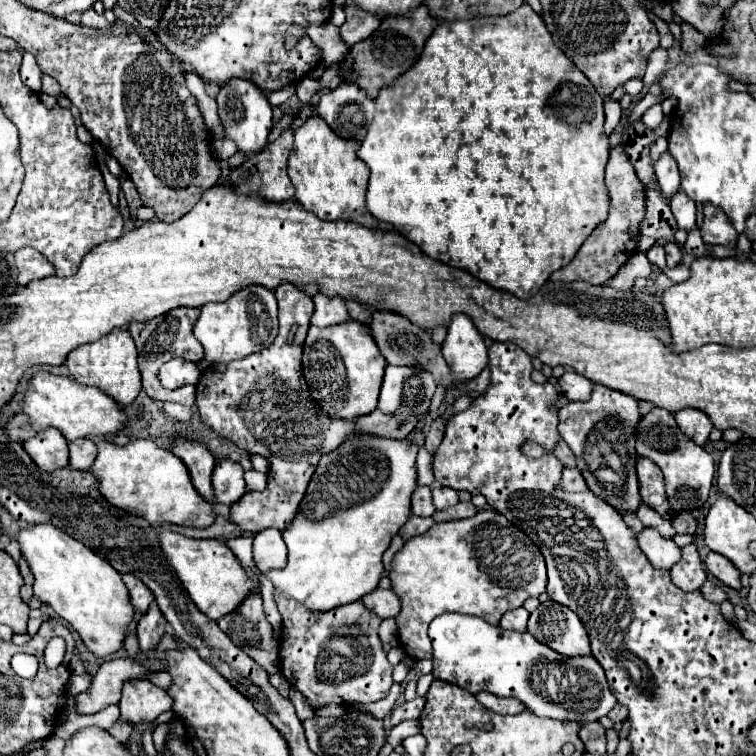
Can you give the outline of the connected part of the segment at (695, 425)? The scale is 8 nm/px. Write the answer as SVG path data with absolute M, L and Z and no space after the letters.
M684 408L684 410L676 412L674 418L676 418L680 430L690 440L694 440L700 446L704 446L708 442L708 436L710 436L714 426L712 426L712 422L710 422L710 418L706 414L700 414L700 410L696 410L696 408Z

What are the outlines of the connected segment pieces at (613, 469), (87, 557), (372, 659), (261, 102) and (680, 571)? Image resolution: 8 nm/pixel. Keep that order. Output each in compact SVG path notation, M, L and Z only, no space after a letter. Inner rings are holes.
M594 384L592 398L588 402L568 402L564 408L560 408L558 416L560 416L558 430L562 434L562 440L570 446L574 456L582 460L582 462L578 462L578 470L582 472L588 490L594 492L594 496L606 500L620 514L636 512L642 504L640 488L638 488L638 476L636 476L636 448L634 448L636 446L634 444L634 432L636 432L638 422L642 420L640 402L634 396L628 396L624 392L612 390L612 388L602 386L602 384ZM600 468L602 468L602 478L596 474Z
M30 524L20 528L14 540L20 544L22 558L34 574L34 598L48 604L60 618L74 626L88 650L98 658L120 650L126 626L134 616L122 576L106 560L54 524Z
M274 596L282 614L282 674L296 690L300 690L308 704L318 710L328 704L356 706L382 700L392 686L392 664L382 650L378 638L380 618L362 602L352 602L324 614L312 614L304 606L284 596Z
M230 80L222 86L216 102L218 116L224 126L224 138L232 140L238 146L238 152L242 152L244 156L264 150L264 146L268 144L268 134L272 130L272 106L264 98L262 90L250 84L248 80Z
M688 544L682 548L682 558L678 560L678 564L670 568L670 574L672 574L672 582L680 590L690 592L702 588L702 584L706 582L706 572L700 562L696 544Z

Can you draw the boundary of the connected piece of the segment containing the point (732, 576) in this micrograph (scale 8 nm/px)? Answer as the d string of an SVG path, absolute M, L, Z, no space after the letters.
M710 552L704 560L706 568L710 570L710 574L714 574L720 582L724 582L726 586L730 588L740 588L740 572L736 570L736 566L724 558L722 554L716 554L716 552Z

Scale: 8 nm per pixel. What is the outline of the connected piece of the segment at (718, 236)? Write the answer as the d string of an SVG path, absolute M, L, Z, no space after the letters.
M704 204L702 240L706 244L720 244L728 248L734 248L738 240L738 232L730 224L730 220L724 216L720 208L714 208L712 204Z

